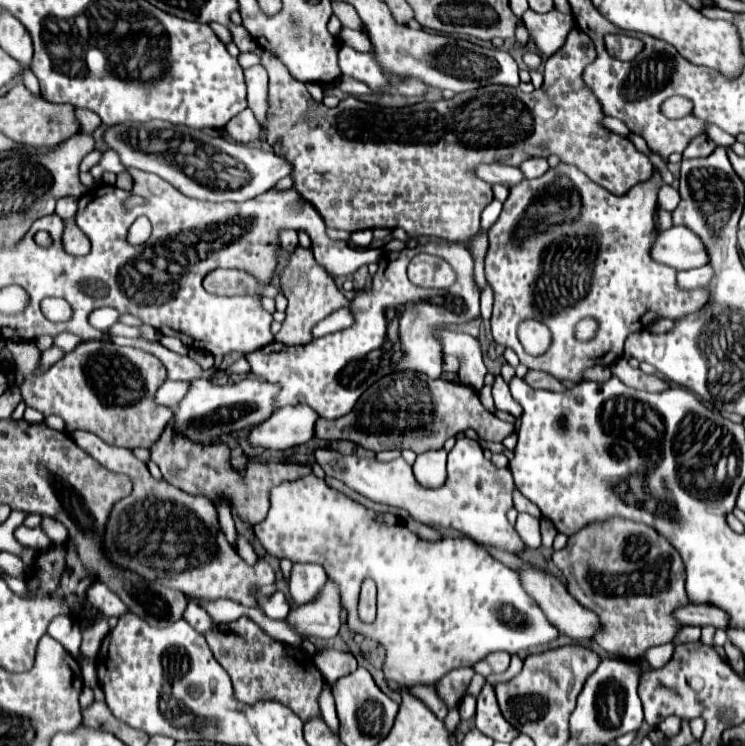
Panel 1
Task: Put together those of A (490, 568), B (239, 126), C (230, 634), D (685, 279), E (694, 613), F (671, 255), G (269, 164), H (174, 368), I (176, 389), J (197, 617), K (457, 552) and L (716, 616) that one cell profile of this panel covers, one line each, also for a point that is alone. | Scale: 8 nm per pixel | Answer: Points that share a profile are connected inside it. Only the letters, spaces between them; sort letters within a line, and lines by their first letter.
A K
B
C
D
E L
F
G
H
I
J

